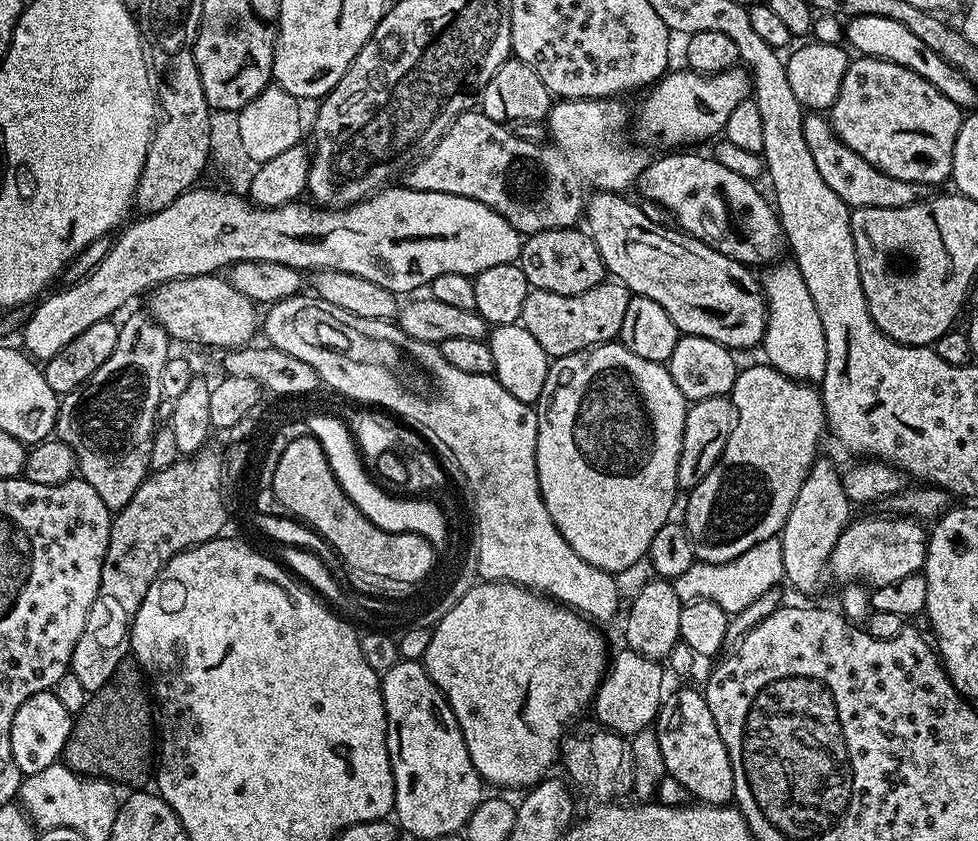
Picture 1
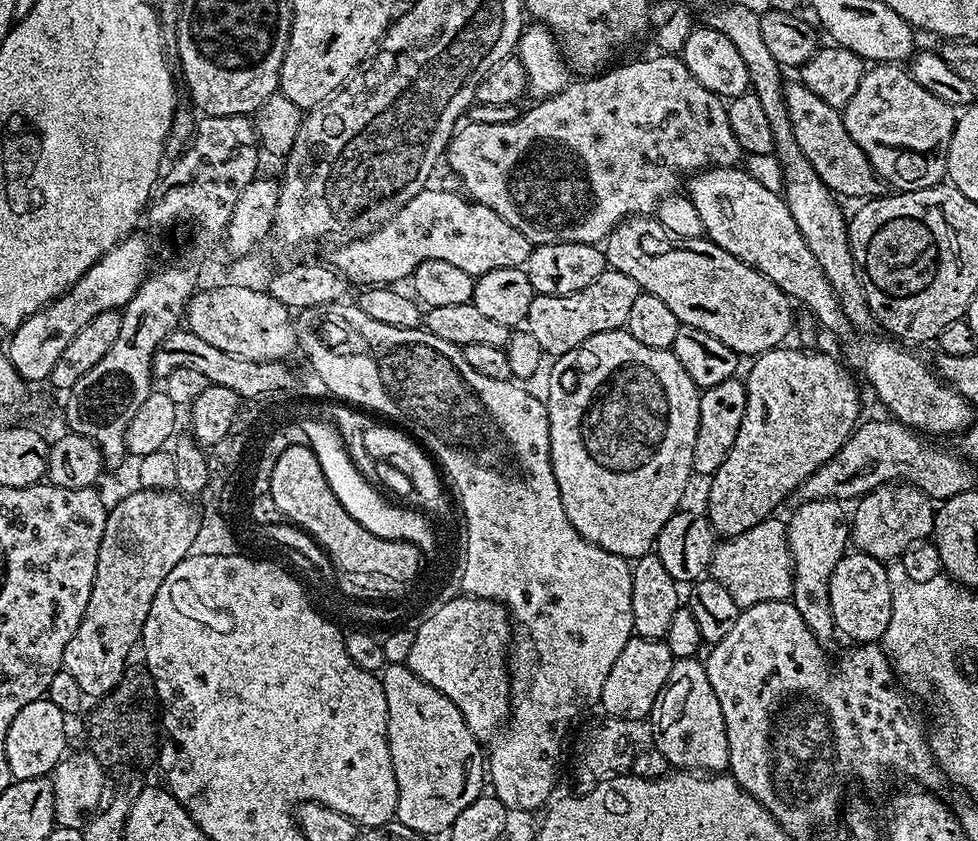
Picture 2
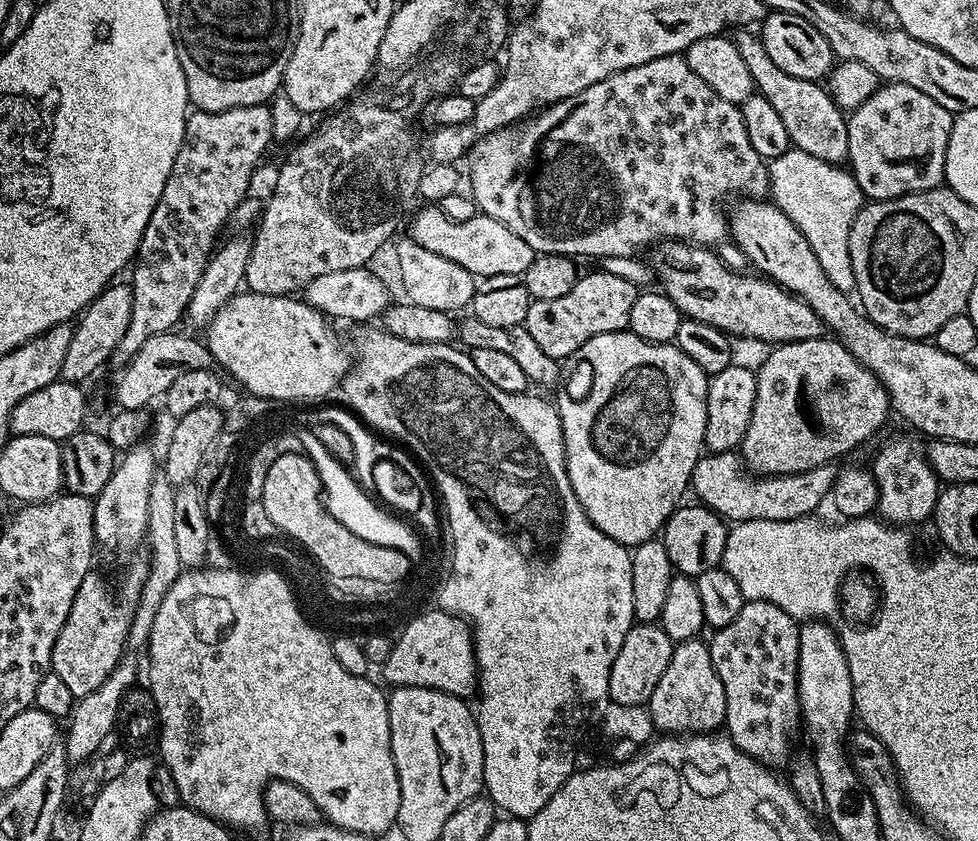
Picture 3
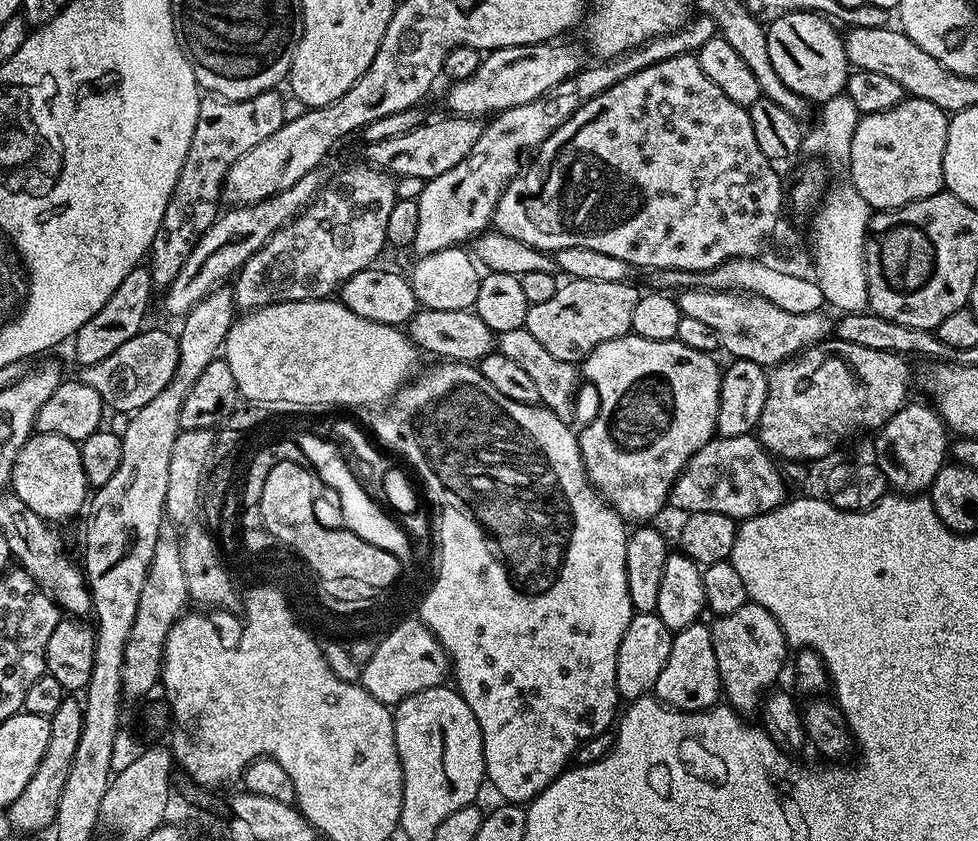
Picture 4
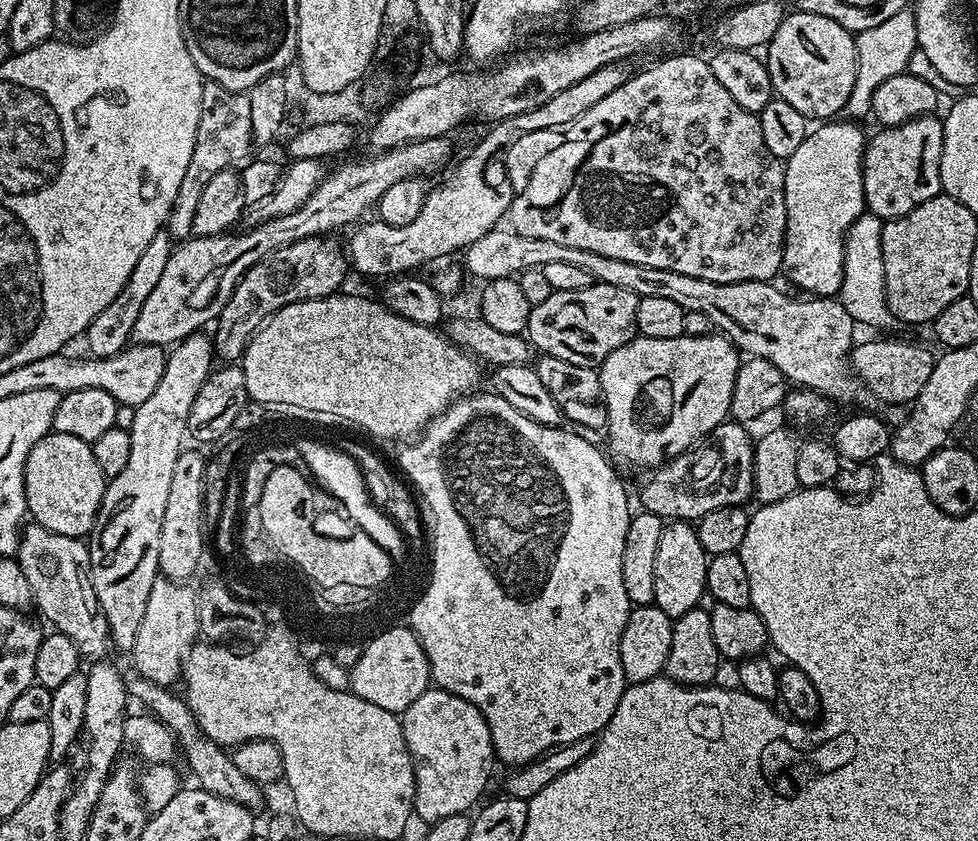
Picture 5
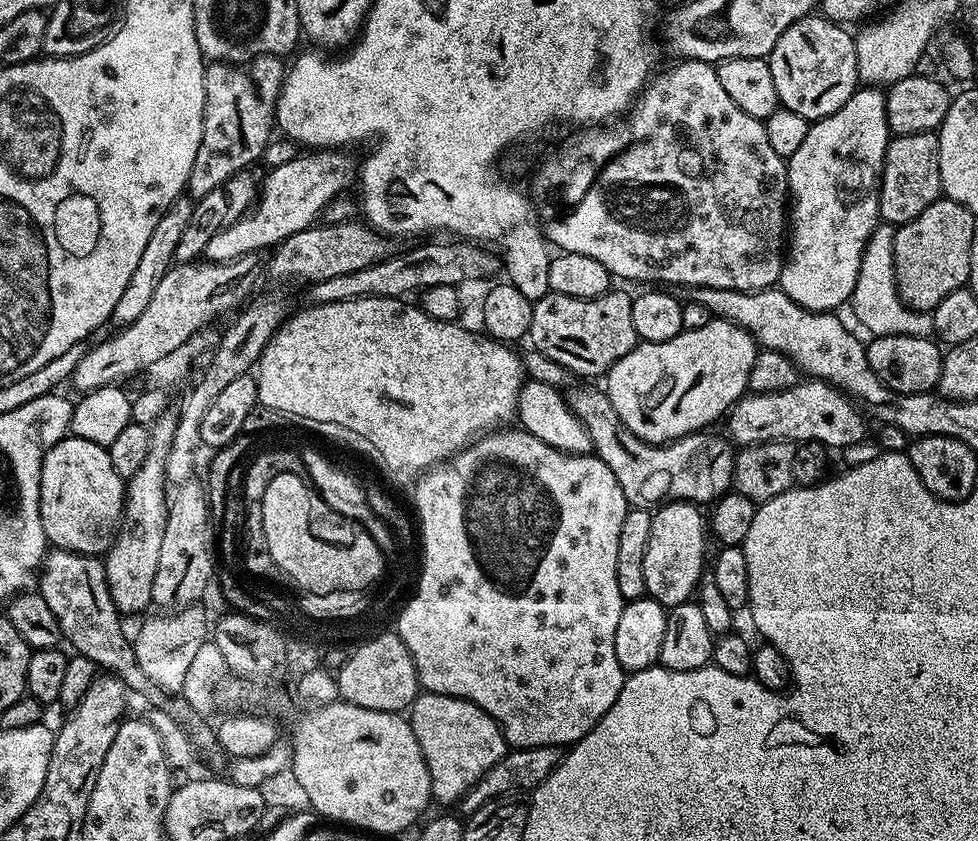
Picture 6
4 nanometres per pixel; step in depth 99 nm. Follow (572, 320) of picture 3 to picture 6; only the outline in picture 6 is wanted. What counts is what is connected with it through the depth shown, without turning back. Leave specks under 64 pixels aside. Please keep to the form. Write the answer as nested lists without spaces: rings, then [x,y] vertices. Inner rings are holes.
[[[609,290],[598,298],[570,298],[566,294],[549,292],[532,306],[532,321],[528,336],[532,340],[531,347],[535,351],[546,354],[546,358],[554,358],[556,364],[560,364],[569,373],[577,372],[580,376],[603,377],[618,358],[630,354],[630,350],[636,347],[638,337],[634,330],[634,318],[630,318],[632,309],[632,296],[629,293]]]

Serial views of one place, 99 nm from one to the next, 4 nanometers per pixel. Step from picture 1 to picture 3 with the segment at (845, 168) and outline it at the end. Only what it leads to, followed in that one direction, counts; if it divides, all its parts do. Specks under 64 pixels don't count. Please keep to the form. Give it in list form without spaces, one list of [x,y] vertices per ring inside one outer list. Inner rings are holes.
[[[740,30],[734,36],[738,46],[738,54],[746,61],[750,70],[755,91],[774,106],[774,111],[782,117],[786,125],[786,134],[790,134],[792,147],[806,150],[806,154],[814,154],[814,158],[822,158],[822,162],[840,166],[848,159],[848,121],[845,113],[832,101],[828,89],[823,83],[806,78],[794,78],[794,74],[786,74],[786,70],[778,70],[776,63],[766,54],[764,43],[752,30]]]

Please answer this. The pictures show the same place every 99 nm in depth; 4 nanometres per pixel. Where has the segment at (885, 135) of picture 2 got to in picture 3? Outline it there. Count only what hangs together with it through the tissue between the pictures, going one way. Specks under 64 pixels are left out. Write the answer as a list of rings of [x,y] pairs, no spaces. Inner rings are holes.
[[[881,83],[880,89],[870,94],[870,98],[866,98],[866,102],[855,108],[847,117],[847,163],[851,165],[851,174],[864,191],[865,197],[869,201],[893,200],[911,192],[925,192],[931,188],[941,187],[945,183],[946,146],[950,138],[953,119],[953,113],[938,106],[938,102],[922,94],[922,90],[914,90],[914,86],[905,84]]]

